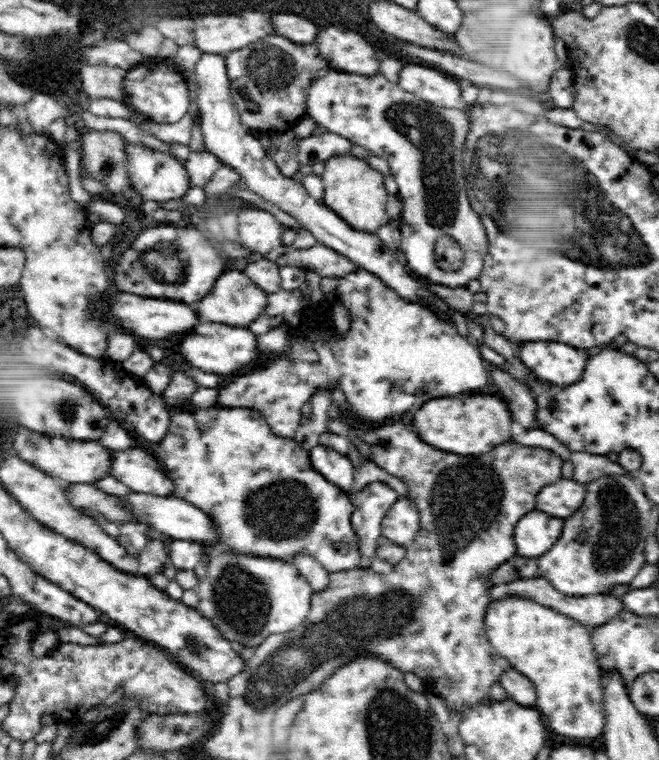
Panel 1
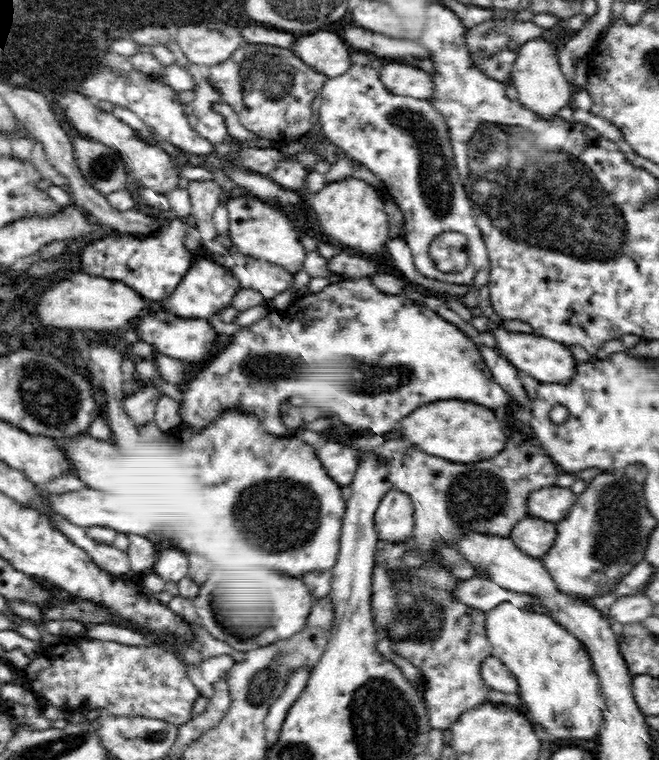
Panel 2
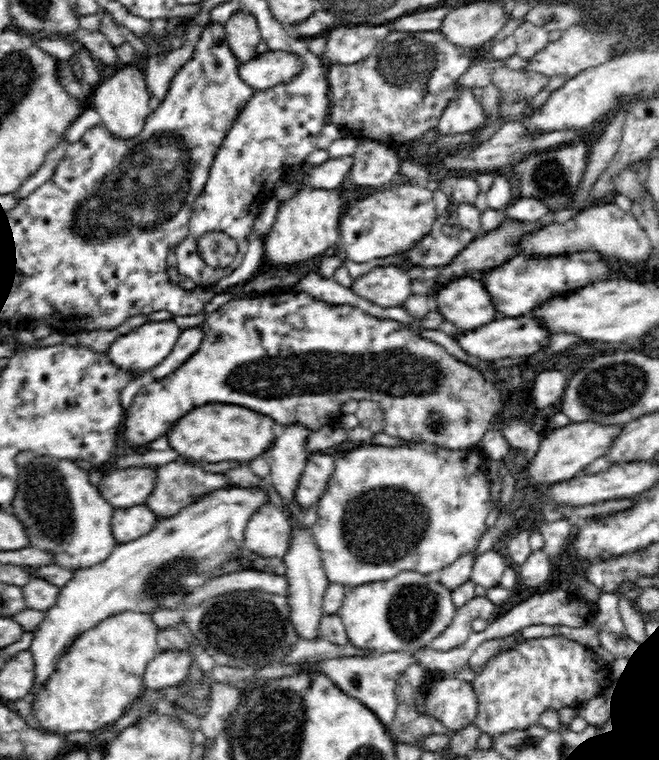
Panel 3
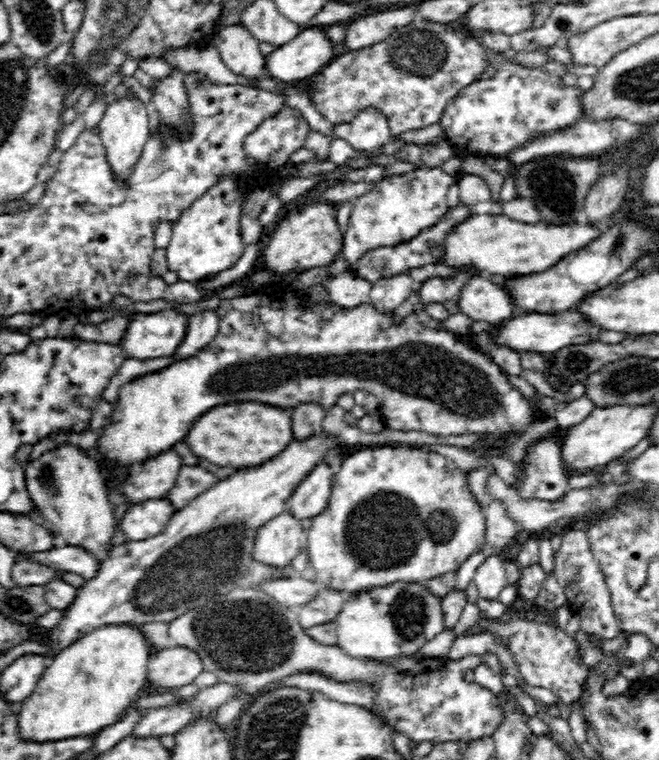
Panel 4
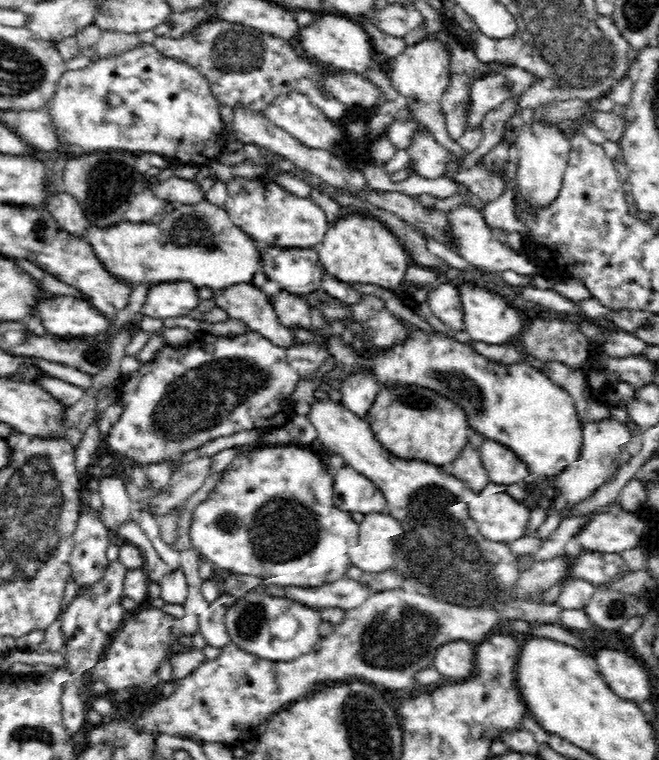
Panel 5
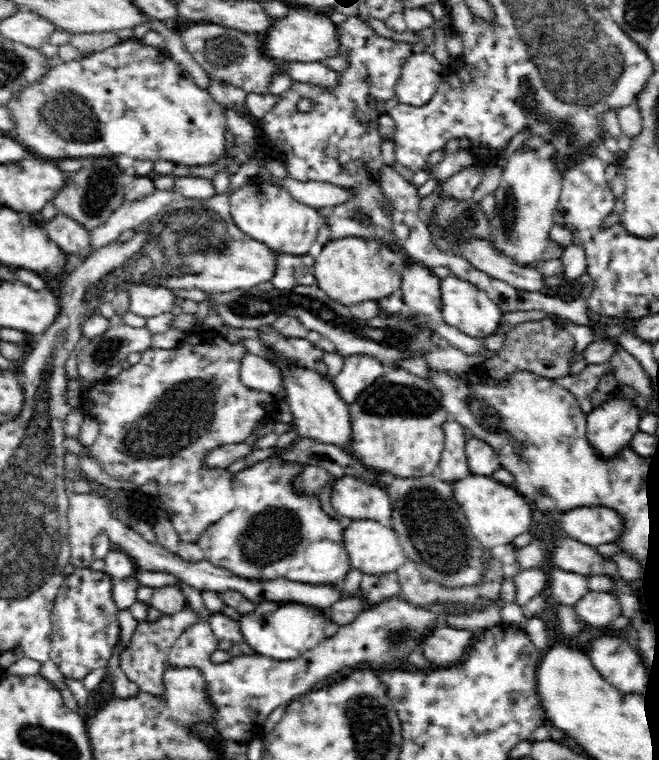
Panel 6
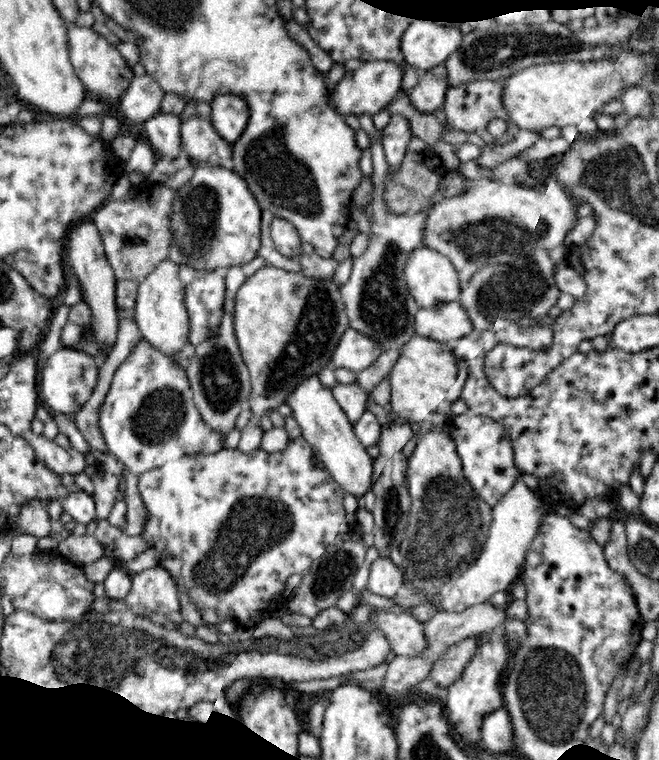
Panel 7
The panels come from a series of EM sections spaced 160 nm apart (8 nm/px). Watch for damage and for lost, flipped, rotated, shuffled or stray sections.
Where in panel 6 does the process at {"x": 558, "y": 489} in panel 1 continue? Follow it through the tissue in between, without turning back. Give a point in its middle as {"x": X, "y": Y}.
{"x": 480, "y": 459}

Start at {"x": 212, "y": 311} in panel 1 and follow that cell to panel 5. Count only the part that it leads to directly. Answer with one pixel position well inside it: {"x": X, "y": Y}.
{"x": 171, "y": 299}

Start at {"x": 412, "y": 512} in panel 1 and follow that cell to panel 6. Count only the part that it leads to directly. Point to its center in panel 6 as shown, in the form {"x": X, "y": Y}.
{"x": 373, "y": 548}

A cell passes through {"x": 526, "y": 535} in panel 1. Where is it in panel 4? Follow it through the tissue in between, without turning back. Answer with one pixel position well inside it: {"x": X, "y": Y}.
{"x": 146, "y": 520}

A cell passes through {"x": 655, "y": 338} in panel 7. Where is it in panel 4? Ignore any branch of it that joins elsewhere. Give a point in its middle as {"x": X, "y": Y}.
{"x": 240, "y": 50}

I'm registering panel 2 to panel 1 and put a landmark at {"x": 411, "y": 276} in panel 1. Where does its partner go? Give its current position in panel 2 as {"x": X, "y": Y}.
{"x": 417, "y": 280}

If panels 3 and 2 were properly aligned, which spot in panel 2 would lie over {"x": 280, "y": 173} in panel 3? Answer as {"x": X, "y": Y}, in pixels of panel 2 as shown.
{"x": 377, "y": 175}

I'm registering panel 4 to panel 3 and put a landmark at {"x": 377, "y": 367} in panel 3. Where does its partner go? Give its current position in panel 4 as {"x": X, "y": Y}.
{"x": 380, "y": 361}

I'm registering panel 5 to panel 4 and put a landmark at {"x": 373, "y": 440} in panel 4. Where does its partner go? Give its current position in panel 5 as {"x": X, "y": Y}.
{"x": 297, "y": 438}

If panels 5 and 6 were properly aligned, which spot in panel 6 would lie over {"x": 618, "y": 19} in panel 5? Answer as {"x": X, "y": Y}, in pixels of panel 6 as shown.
{"x": 611, "y": 22}

